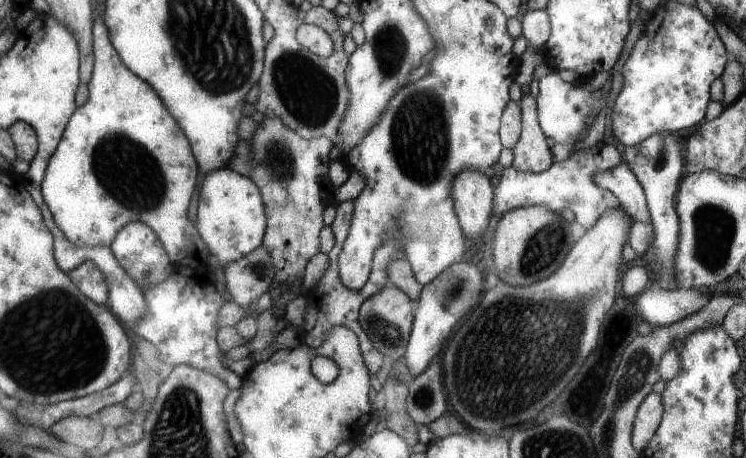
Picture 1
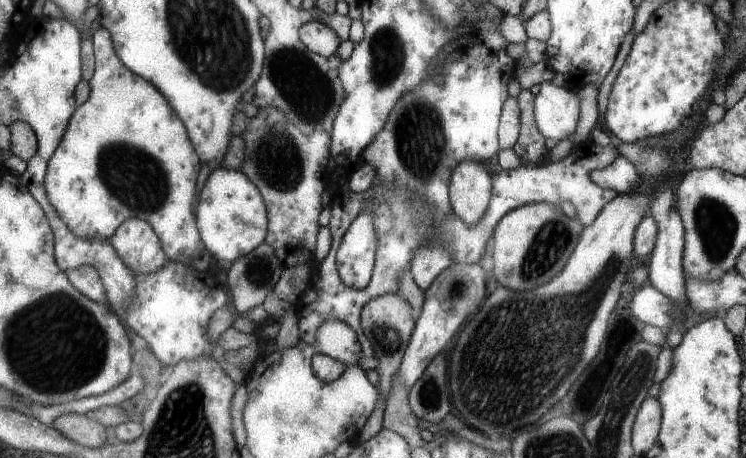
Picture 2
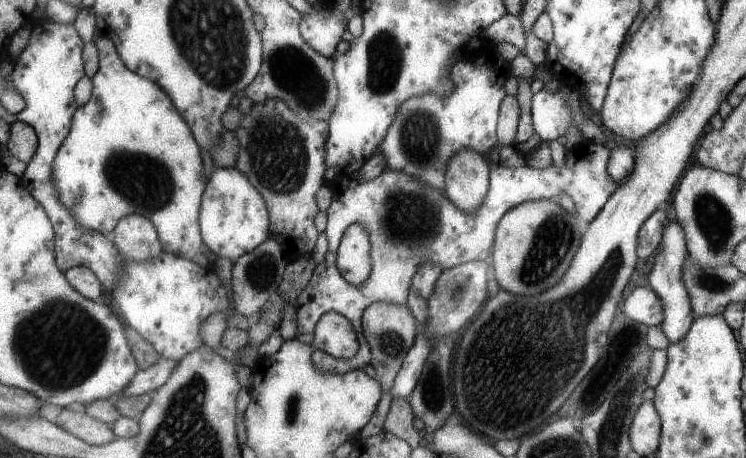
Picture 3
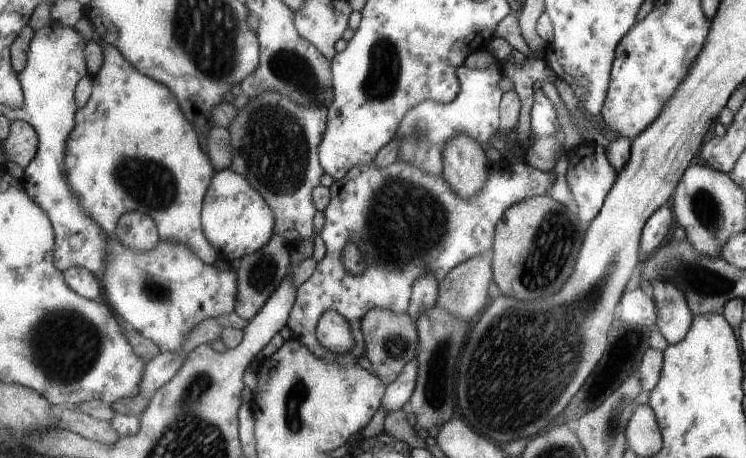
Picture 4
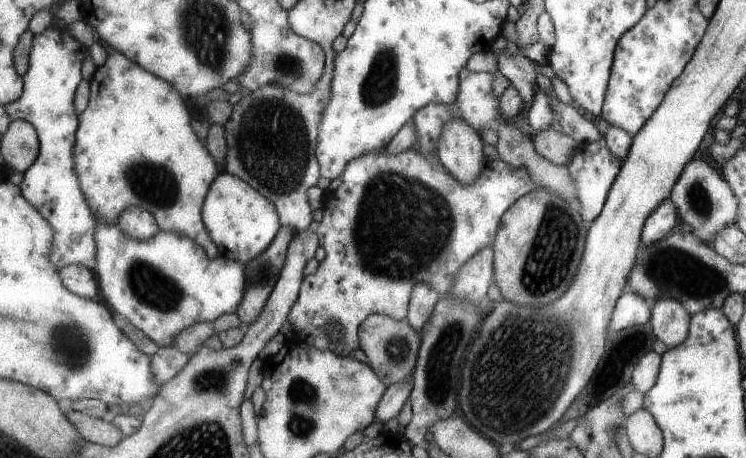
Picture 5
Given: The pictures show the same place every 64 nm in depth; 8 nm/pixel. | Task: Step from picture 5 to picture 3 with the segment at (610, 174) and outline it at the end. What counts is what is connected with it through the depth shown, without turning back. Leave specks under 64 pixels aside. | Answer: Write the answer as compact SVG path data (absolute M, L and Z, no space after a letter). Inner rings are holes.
M585 140L578 145L566 150L565 164L561 168L550 165L548 168L536 168L528 164L518 168L508 168L495 163L491 176L491 192L483 206L473 215L467 215L455 205L443 191L437 191L425 182L419 181L405 172L398 169L386 168L384 172L374 180L365 182L356 178L359 171L353 175L342 175L336 178L331 184L333 192L332 202L327 209L326 232L329 240L329 249L323 262L317 264L314 269L312 278L308 285L302 290L295 304L296 311L296 339L304 344L312 343L314 338L314 327L320 320L320 317L328 311L338 312L345 316L354 327L356 337L359 343L359 351L354 358L345 360L332 358L334 366L322 366L322 352L316 352L316 358L311 358L316 362L316 370L322 374L341 375L345 372L363 369L366 364L371 364L372 353L371 346L363 334L363 314L367 306L373 302L386 301L401 305L406 305L410 293L411 280L416 274L416 269L426 261L434 261L443 266L443 270L467 263L468 261L484 261L489 259L488 250L492 248L495 241L495 230L498 228L500 220L515 206L522 205L526 201L535 201L538 199L558 199L562 193L568 194L575 202L575 208L578 215L584 222L592 222L596 215L602 210L603 204L610 198L610 195L616 190L617 185L612 177L608 174L607 162L611 150L604 145L597 144L594 141ZM358 223L365 226L371 238L371 275L363 285L354 286L349 284L340 275L336 267L336 252L342 240L344 231L350 224Z

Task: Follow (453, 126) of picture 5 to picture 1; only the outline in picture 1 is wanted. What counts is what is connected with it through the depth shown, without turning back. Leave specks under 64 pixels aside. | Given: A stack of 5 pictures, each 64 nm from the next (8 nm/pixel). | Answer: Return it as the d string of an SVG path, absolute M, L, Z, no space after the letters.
M468 169L453 182L455 213L468 241L478 242L490 226L492 184L484 173Z

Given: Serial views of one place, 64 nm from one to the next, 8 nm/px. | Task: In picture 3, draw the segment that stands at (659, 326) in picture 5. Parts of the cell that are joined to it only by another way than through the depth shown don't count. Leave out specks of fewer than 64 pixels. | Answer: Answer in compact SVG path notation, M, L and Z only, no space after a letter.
M668 221L666 223L661 241L660 252L655 257L653 267L648 274L648 282L656 294L660 295L665 310L665 319L661 328L670 343L678 342L687 336L688 329L691 328L695 315L692 312L689 292L683 281L683 264L687 257L687 238L684 238L684 229L680 228L678 221Z

